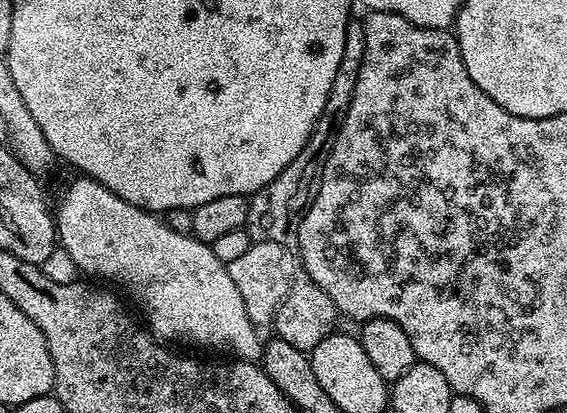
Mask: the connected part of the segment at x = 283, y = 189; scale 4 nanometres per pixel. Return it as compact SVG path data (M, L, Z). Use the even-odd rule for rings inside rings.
M360 21L349 22L346 29L346 45L342 45L342 62L338 65L338 73L334 73L334 85L330 85L330 97L326 97L326 109L318 117L306 145L302 145L302 153L274 177L261 191L255 192L248 199L248 222L246 230L250 238L258 243L273 239L276 243L292 245L296 242L296 232L300 229L300 218L312 204L312 199L320 187L320 169L326 165L330 157L330 149L334 149L334 141L340 134L340 126L350 109L350 101L354 97L354 85L358 81L358 73L362 69L362 57L366 53L366 33Z

